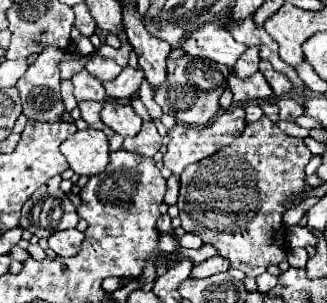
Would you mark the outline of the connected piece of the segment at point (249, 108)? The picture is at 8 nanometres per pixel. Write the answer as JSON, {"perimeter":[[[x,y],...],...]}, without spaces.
{"perimeter":[[[248,102],[248,104],[244,106],[244,110],[246,110],[246,124],[250,124],[250,122],[258,122],[258,120],[264,116],[262,108],[260,108],[256,102]]]}

